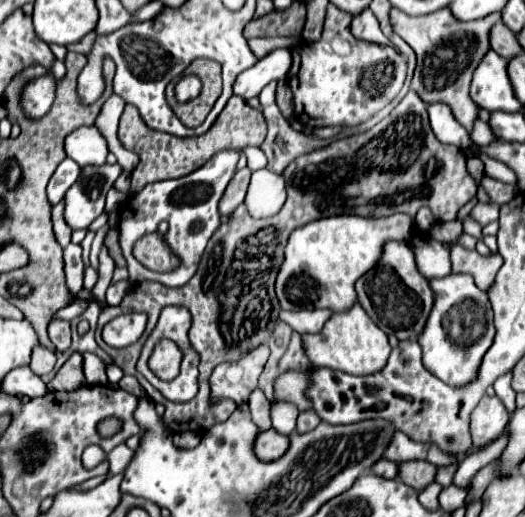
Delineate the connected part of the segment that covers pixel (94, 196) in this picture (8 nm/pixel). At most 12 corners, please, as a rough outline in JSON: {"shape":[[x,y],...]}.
{"shape":[[87,165],[65,193],[63,219],[87,229],[121,167]]}

